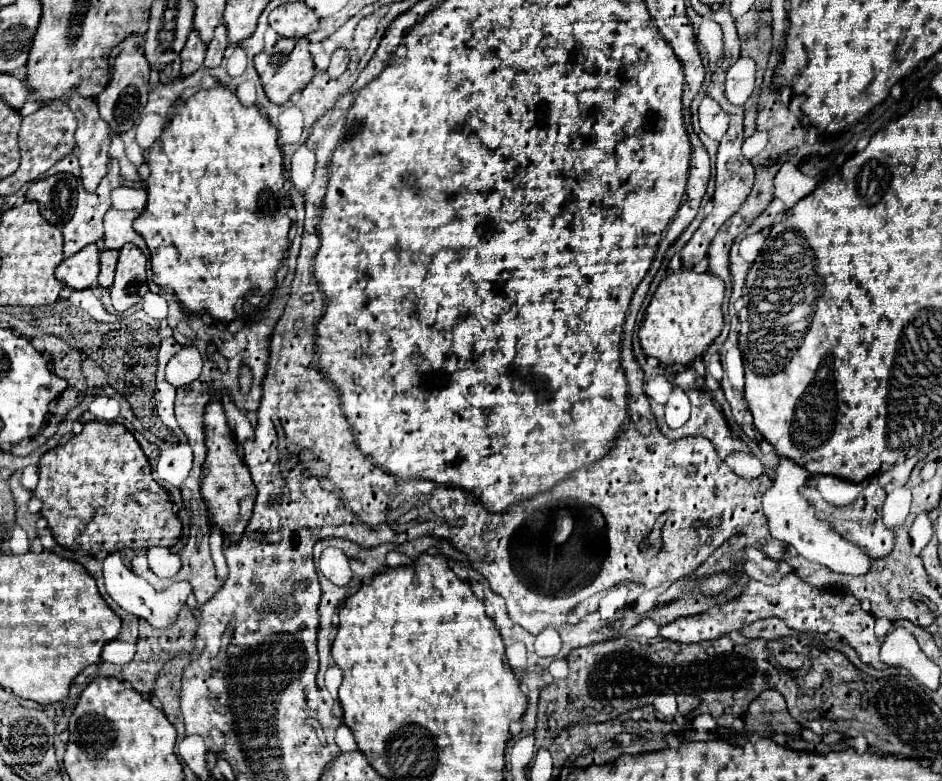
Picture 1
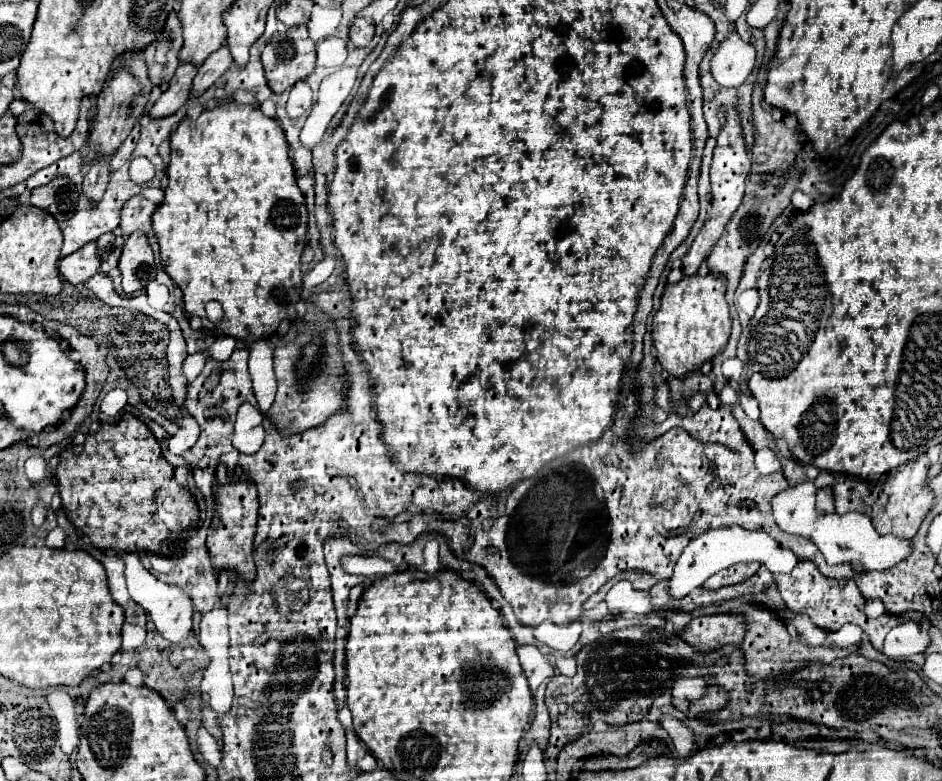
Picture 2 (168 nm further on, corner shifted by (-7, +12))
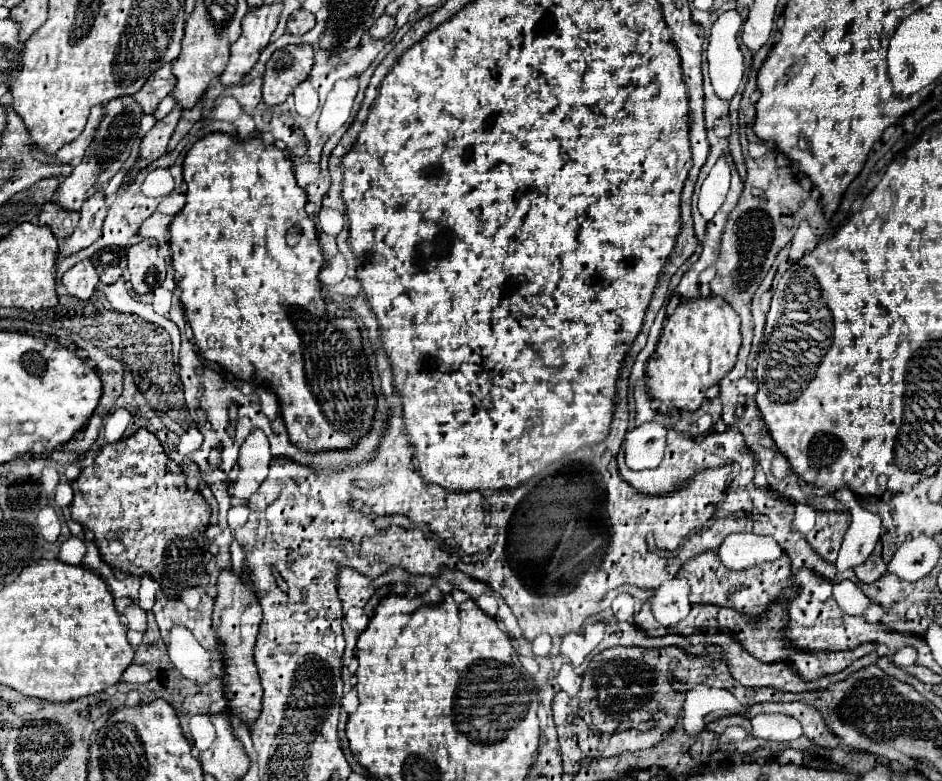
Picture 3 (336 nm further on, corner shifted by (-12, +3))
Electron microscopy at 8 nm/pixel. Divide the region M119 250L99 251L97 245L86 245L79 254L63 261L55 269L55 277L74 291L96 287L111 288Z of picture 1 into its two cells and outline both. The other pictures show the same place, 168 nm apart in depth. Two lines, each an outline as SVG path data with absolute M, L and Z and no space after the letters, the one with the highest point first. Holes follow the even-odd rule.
M86 245L79 254L63 261L55 269L55 277L74 291L96 287L100 273L100 251L97 245Z
M119 250L100 251L100 273L96 281L98 286L111 288L118 258Z

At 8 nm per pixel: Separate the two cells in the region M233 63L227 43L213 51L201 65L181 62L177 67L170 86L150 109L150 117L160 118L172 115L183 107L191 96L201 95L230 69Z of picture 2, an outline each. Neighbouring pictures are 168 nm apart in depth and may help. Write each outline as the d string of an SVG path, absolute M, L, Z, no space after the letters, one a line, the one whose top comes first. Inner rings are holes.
M224 43L199 65L198 72L194 76L190 95L197 96L206 92L220 79L222 74L230 69L232 63L233 59L229 47L227 43Z
M181 62L177 67L170 86L158 98L158 101L150 109L150 117L160 118L172 115L183 107L186 101L191 98L192 83L198 72L198 65L190 62Z

